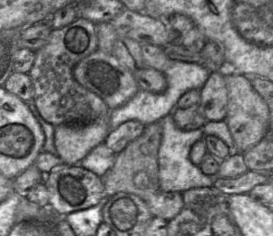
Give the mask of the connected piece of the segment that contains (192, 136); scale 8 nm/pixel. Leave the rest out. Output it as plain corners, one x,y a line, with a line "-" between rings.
173,112
157,122
162,127
162,138
158,151
160,188
165,192
183,193
192,188
212,187
215,176
204,174
200,167
193,164
190,160
192,145
205,137
202,128
191,131
180,130
175,125

